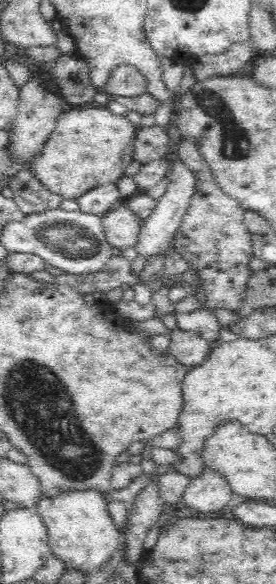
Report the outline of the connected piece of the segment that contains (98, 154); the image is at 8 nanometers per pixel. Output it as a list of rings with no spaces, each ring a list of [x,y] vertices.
[[[106,106],[71,109],[60,115],[55,131],[29,169],[49,191],[64,199],[75,200],[88,190],[111,184],[125,176],[127,166],[134,161],[133,142],[137,132],[125,114],[116,116]]]

